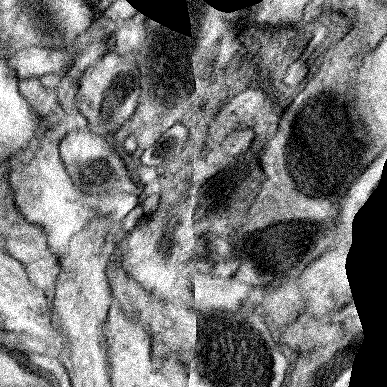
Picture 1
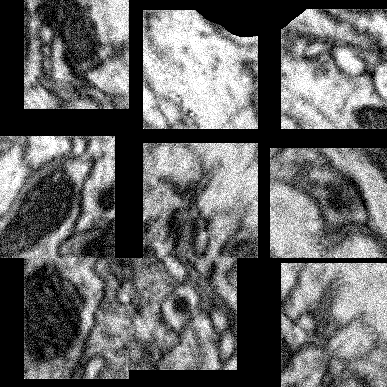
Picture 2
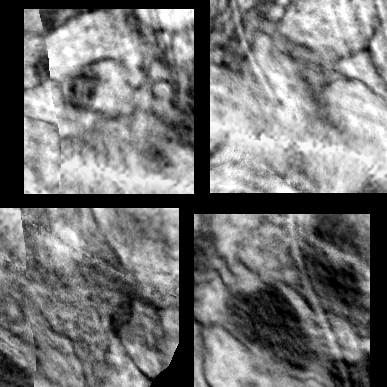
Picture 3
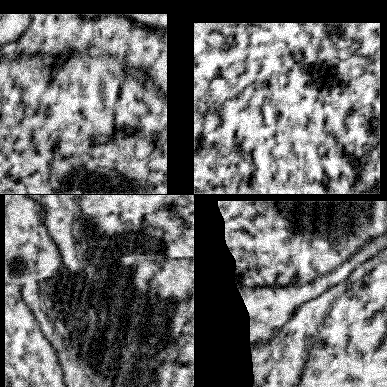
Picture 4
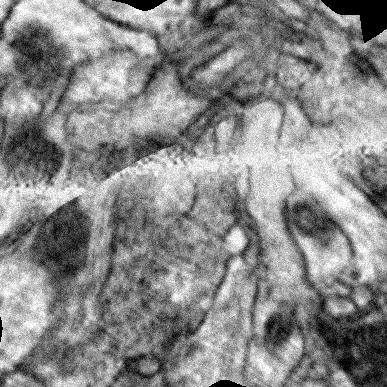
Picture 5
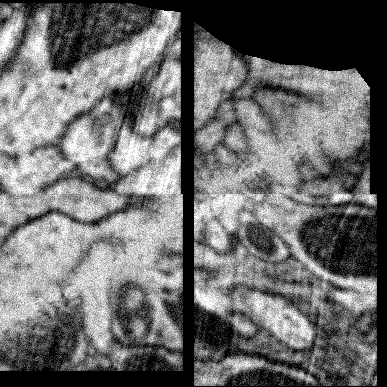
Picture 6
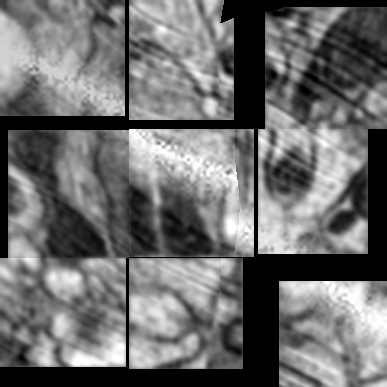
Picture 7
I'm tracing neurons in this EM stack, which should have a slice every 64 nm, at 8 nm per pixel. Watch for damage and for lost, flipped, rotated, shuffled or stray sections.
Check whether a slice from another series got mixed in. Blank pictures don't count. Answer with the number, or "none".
4

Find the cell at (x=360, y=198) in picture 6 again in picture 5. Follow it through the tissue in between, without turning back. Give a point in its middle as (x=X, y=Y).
(x=265, y=371)

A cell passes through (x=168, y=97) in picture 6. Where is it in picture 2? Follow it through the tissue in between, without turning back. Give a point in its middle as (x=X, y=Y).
(x=378, y=280)

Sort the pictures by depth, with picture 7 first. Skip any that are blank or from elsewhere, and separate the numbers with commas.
7, 5, 3, 2, 1, 6

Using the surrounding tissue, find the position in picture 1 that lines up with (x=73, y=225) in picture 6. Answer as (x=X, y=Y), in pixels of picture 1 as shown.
(x=111, y=316)

